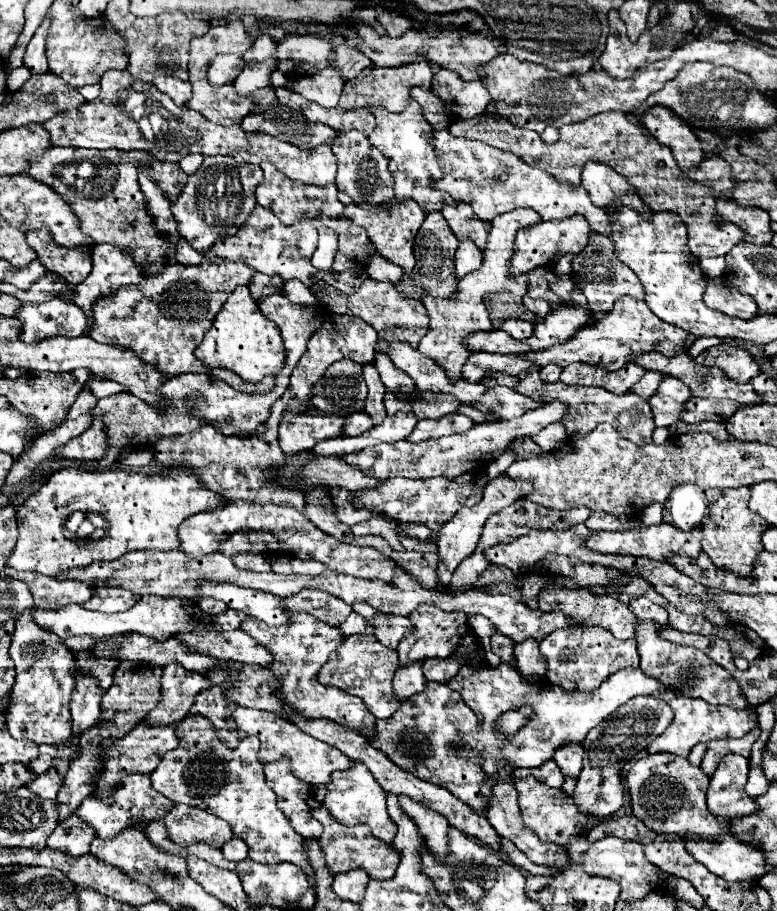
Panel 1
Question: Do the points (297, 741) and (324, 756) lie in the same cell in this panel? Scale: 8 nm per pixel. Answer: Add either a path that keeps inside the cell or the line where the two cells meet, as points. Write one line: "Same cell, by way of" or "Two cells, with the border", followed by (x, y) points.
Same cell, by way of (309, 757)

